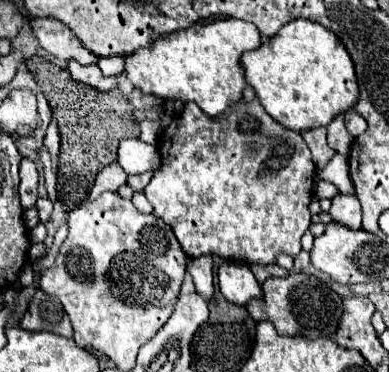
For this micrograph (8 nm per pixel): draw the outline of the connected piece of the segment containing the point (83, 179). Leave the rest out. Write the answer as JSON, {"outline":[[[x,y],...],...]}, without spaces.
{"outline":[[[37,55],[27,59],[27,69],[31,71],[43,95],[47,97],[53,115],[59,123],[61,149],[59,149],[57,193],[59,201],[67,207],[67,211],[71,211],[89,197],[97,173],[117,159],[119,141],[139,137],[139,123],[135,119],[135,109],[133,105],[129,105],[123,91],[113,89],[101,93],[85,83],[75,81],[67,69],[51,61],[45,61]]]}

